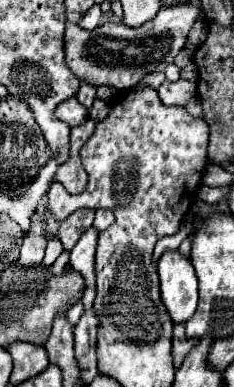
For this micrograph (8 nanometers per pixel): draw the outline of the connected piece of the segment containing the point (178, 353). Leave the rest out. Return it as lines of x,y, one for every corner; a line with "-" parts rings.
176,325
174,327
174,339
172,339
172,357
174,357
174,367
176,369
184,363
188,351
192,347
196,347
196,339
184,339
184,337
186,337
184,335
184,325

